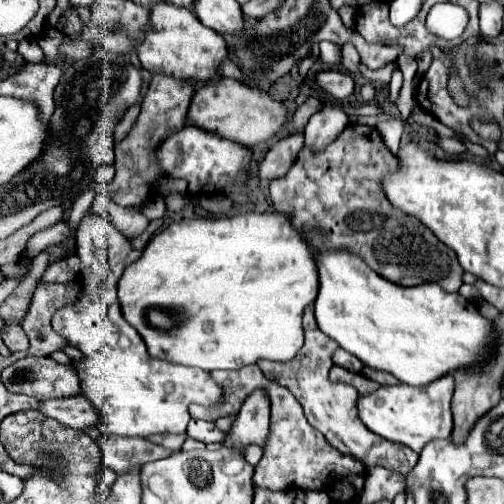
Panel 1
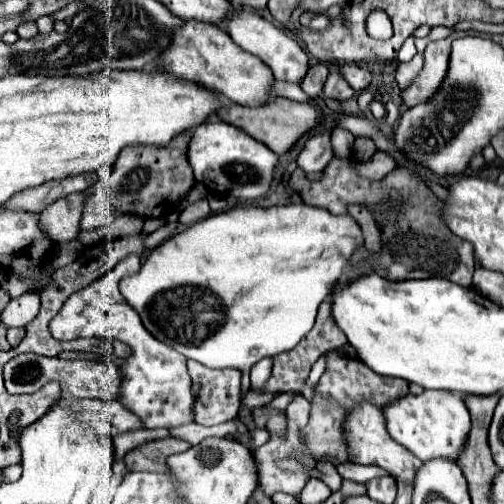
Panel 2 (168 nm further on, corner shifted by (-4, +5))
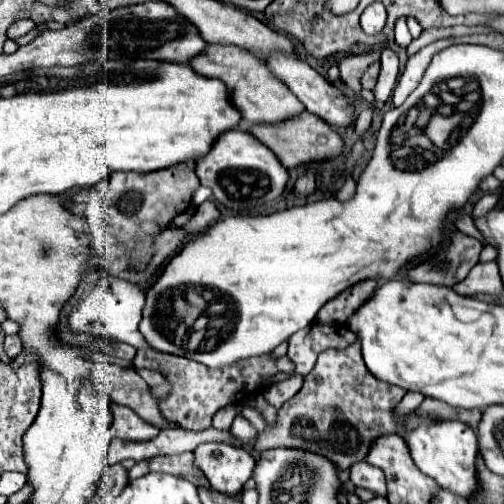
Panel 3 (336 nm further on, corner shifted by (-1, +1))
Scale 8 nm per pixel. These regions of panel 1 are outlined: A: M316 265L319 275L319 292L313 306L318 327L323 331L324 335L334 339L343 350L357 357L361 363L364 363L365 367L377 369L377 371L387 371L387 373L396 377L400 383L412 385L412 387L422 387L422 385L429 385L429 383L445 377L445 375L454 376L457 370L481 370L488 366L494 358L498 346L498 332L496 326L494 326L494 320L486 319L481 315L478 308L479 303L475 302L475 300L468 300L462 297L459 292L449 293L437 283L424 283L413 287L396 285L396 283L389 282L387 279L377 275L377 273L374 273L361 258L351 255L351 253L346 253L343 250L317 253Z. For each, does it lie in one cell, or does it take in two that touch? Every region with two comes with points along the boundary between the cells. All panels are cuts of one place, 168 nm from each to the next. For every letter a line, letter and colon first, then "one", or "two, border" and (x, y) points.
A: one

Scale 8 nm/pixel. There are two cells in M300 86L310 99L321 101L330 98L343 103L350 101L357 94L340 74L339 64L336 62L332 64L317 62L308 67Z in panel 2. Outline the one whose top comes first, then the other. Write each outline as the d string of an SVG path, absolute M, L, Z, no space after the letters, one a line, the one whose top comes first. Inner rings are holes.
M320 62L308 67L308 72L300 82L300 86L305 94L310 96L310 99L318 100L318 96L320 96L329 75L328 67L329 64Z
M336 62L329 64L328 70L329 75L318 100L323 101L324 98L330 98L331 100L340 101L340 103L350 101L357 93L347 84L344 76L340 74L339 64Z

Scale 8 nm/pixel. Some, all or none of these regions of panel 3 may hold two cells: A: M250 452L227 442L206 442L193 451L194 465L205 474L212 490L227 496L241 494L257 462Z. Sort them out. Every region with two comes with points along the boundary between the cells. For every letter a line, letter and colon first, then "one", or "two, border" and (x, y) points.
A: one

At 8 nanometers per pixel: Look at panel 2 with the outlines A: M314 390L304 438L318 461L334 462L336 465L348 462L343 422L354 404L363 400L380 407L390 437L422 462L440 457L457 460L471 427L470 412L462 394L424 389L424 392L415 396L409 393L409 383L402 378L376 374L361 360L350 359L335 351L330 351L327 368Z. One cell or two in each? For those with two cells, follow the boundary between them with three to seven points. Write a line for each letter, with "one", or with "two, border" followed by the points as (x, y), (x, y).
A: two, border (408, 393), (394, 397), (380, 407)

